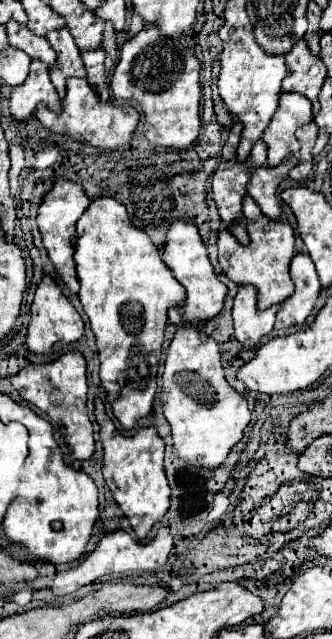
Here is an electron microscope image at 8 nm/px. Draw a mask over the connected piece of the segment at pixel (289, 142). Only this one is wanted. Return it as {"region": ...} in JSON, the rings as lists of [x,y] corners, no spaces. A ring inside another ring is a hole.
{"region":[[[281,94],[279,108],[273,114],[267,130],[263,132],[263,140],[269,148],[267,166],[277,166],[285,156],[295,154],[299,150],[299,140],[295,138],[295,130],[307,122],[311,122],[313,110],[311,100],[301,94]]]}

